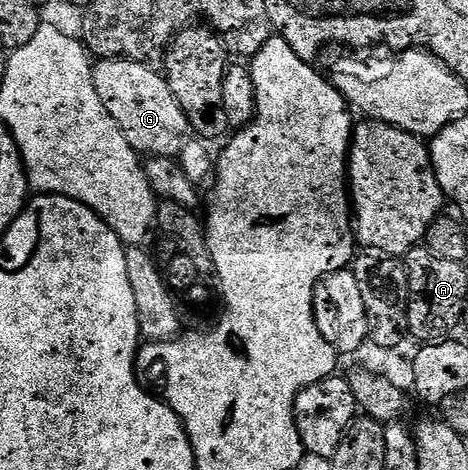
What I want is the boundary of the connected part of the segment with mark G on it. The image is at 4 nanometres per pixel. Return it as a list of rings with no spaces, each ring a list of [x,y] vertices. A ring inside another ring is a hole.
[[[102,59],[93,66],[92,76],[98,97],[102,97],[102,105],[106,105],[106,113],[114,117],[137,153],[144,157],[176,159],[189,143],[193,129],[167,78],[157,71],[149,64],[129,59]]]

